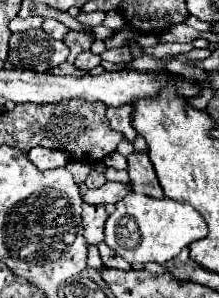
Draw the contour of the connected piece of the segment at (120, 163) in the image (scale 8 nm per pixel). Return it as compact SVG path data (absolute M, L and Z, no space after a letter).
M117 151L111 153L103 160L108 167L113 167L118 170L127 169L127 159L120 155Z

